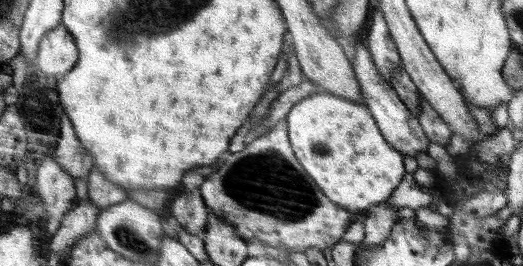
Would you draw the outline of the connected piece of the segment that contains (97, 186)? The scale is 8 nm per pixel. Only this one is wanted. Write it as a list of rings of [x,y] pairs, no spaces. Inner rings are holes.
[[[93,167],[90,170],[88,178],[88,199],[94,205],[99,206],[99,211],[128,200],[128,189],[112,183],[111,180],[107,180],[106,175],[100,169]]]

